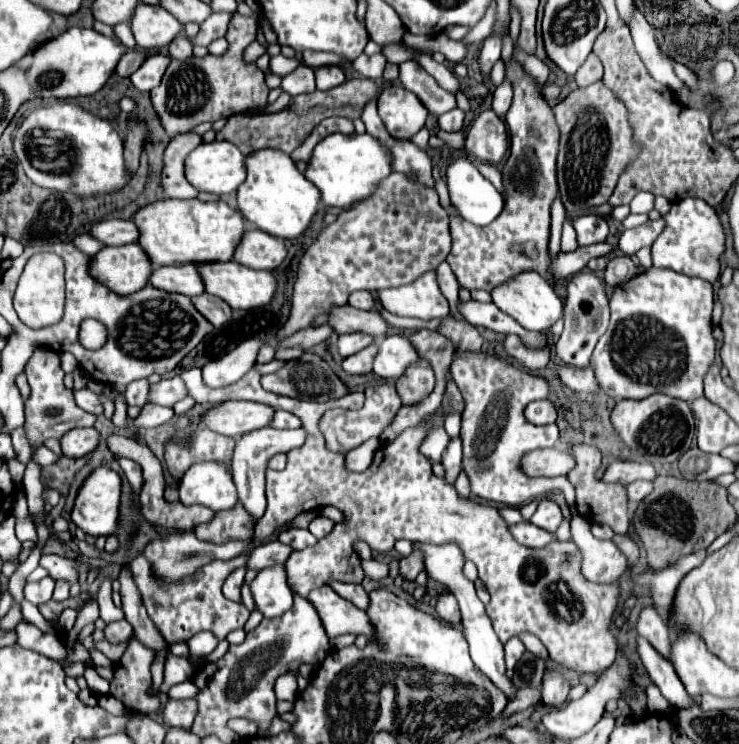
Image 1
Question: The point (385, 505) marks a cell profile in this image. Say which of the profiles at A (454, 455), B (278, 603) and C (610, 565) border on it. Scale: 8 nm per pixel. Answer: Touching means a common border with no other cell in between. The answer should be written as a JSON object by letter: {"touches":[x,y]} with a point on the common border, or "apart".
{"A":{"touches":[447,481]},"B":{"touches":[286,578]},"C":{"touches":[582,564]}}

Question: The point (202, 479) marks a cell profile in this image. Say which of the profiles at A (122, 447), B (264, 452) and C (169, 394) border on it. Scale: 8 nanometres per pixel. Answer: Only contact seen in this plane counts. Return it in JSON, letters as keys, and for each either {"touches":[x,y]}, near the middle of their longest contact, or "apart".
{"A":{"touches":[197,504]},"B":{"touches":[234,484]},"C":"apart"}

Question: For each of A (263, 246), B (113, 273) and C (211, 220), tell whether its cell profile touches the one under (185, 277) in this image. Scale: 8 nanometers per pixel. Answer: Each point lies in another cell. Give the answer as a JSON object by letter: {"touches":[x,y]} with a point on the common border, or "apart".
{"A":"apart","B":{"touches":[148,276]},"C":{"touches":[175,264]}}

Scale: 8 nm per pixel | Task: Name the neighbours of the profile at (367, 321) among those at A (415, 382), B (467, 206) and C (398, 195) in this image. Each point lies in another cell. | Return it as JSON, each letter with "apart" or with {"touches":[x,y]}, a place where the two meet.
{"A":"apart","B":"apart","C":{"touches":[336,305]}}

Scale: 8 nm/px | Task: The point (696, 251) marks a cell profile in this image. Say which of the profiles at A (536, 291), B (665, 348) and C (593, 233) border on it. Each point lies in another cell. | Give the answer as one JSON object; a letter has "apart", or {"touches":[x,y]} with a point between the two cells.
{"A":"apart","B":{"touches":[683,273]},"C":"apart"}

